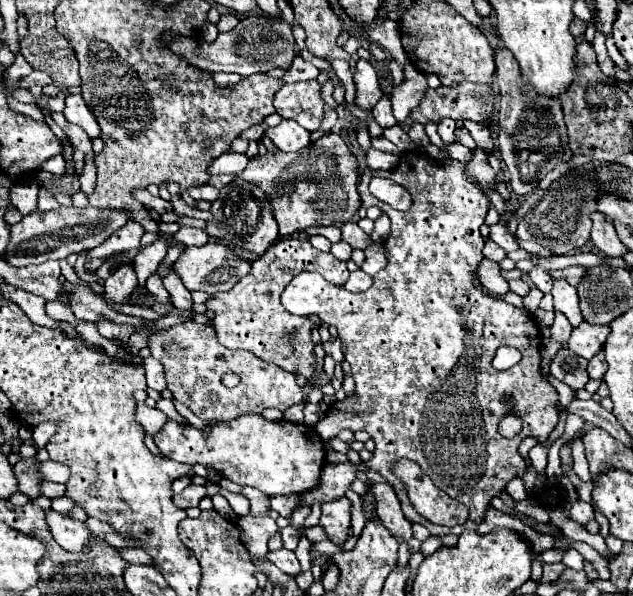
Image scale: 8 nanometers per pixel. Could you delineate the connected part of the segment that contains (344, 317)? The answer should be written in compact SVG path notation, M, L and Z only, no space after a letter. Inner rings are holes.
M473 150L473 160L467 162L467 164L457 162L457 160L451 160L451 162L445 164L445 166L443 166L443 164L433 164L431 160L425 160L425 158L421 158L421 156L417 156L417 154L411 154L411 152L401 154L399 166L393 168L393 170L389 170L389 172L385 172L385 174L387 174L385 178L391 178L393 182L401 184L401 186L411 194L413 204L411 204L411 208L409 208L407 212L395 212L395 210L391 210L389 204L379 202L375 196L371 196L371 192L367 190L367 184L369 184L369 180L371 180L373 176L379 176L379 170L365 168L363 174L361 174L361 182L359 182L361 204L363 204L365 208L369 208L369 206L381 208L381 212L385 212L385 214L389 216L389 220L391 220L391 236L389 236L389 240L385 242L389 264L387 264L381 272L377 272L377 274L373 276L373 286L371 286L367 292L361 292L361 294L343 292L343 286L337 286L337 284L327 282L327 280L325 280L321 274L317 274L317 272L303 272L303 274L295 276L295 278L287 284L285 292L281 294L281 302L283 302L283 306L285 306L291 314L295 314L295 316L309 316L309 314L315 314L315 316L319 316L325 324L331 324L331 326L337 328L339 338L341 338L341 344L343 344L345 360L351 364L353 380L357 382L357 384L355 384L355 392L353 392L351 396L347 396L345 400L335 402L335 404L331 406L331 410L327 412L327 416L325 416L321 422L315 424L315 432L317 432L323 440L329 440L329 438L337 436L339 430L343 430L343 428L349 428L349 430L365 430L365 432L373 438L373 442L375 442L375 452L373 452L373 458L371 458L369 462L361 462L361 464L354 464L352 462L325 464L323 476L321 476L321 488L317 488L317 490L313 490L313 492L307 492L307 494L301 494L301 496L299 496L299 504L301 504L301 506L313 506L315 502L323 504L323 502L333 502L335 498L343 498L345 492L351 488L351 482L357 480L357 472L375 470L375 472L379 472L379 474L387 480L387 484L391 484L391 488L395 490L395 494L397 494L397 498L399 498L399 502L401 502L403 516L405 516L411 524L423 524L423 526L429 530L429 534L433 534L433 536L443 536L443 534L457 534L457 536L459 536L457 526L455 526L455 528L433 526L429 520L419 518L419 514L415 514L415 508L411 506L411 502L409 502L409 498L407 498L407 494L405 494L405 486L401 486L401 482L397 482L397 476L393 476L393 472L391 472L391 464L397 462L397 460L401 460L401 458L409 458L409 460L417 462L417 464L421 466L421 470L433 480L433 484L435 484L437 488L441 488L445 494L449 494L451 498L459 500L461 504L467 504L467 506L469 506L469 512L471 512L471 514L469 514L469 520L463 524L467 530L475 530L475 528L483 522L485 512L491 508L491 500L493 500L493 498L499 498L499 496L505 492L505 486L511 482L513 476L519 476L519 478L523 480L525 490L527 490L529 496L533 496L533 492L535 492L537 488L543 490L543 494L539 496L539 504L541 504L543 508L549 506L549 498L551 498L551 506L563 502L563 496L559 494L559 490L557 490L555 486L553 486L553 490L547 490L547 482L545 482L545 480L537 474L537 470L519 454L519 444L521 444L521 440L525 440L525 438L529 438L529 436L537 438L539 444L545 444L545 442L547 442L549 434L555 430L555 426L557 426L557 422L559 422L559 412L557 412L557 408L555 408L555 406L557 406L557 400L559 400L559 394L557 394L557 390L549 384L549 380L545 380L545 378L541 376L541 372L539 372L539 364L541 364L541 332L539 332L539 326L537 326L533 314L527 312L527 310L519 310L519 308L515 308L515 306L511 306L511 304L507 304L507 302L493 300L493 298L485 296L483 292L479 292L479 290L473 286L473 282L477 280L477 274L475 274L475 272L477 272L477 266L479 266L479 262L483 260L481 250L483 250L483 246L485 246L485 240L483 240L479 228L481 228L481 224L483 224L483 220L485 220L485 216L487 216L489 198L483 196L483 192L481 192L473 182L467 180L467 176L465 176L467 170L481 182L481 186L495 190L495 186L493 186L493 168L487 164L487 154L485 154L483 150ZM499 346L517 346L517 350L523 354L521 362L519 362L515 368L509 368L509 370L503 370L503 372L495 370L495 368L491 366L491 360L493 360L493 356L495 356L495 352L497 352ZM509 410L517 410L519 418L523 420L523 430L521 430L521 434L515 436L515 438L511 438L511 440L503 438L503 436L499 434L499 430L497 430L497 424L499 424L501 416L505 416Z

